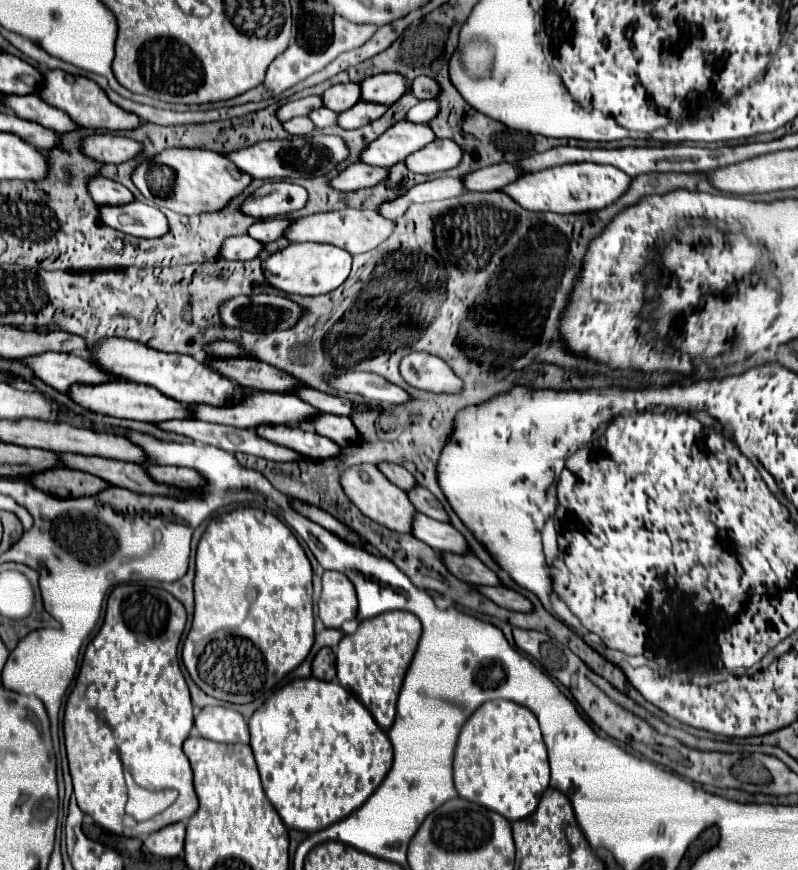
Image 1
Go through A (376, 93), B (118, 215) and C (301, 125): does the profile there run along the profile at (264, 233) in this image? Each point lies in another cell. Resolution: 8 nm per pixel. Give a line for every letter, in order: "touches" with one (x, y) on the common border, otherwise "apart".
A: apart
B: apart
C: apart

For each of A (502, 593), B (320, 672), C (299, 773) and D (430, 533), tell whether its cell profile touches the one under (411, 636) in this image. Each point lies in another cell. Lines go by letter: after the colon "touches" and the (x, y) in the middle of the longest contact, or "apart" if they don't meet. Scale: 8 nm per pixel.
A: apart
B: touches (335, 664)
C: touches (362, 704)
D: apart

